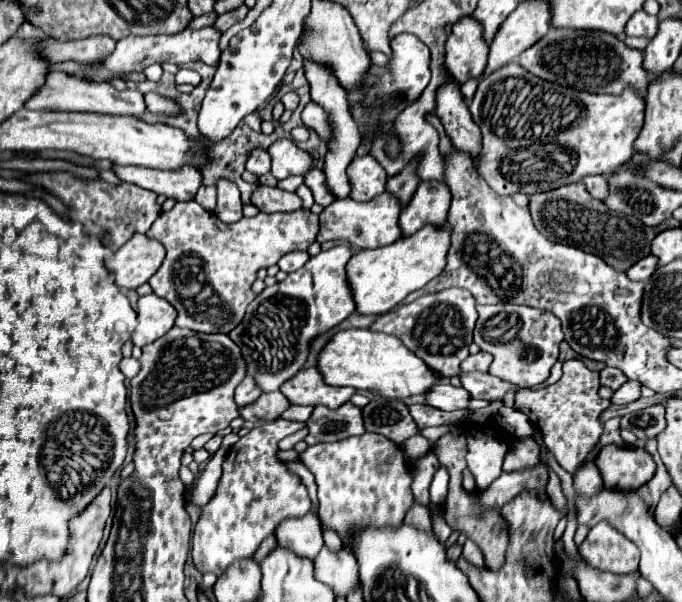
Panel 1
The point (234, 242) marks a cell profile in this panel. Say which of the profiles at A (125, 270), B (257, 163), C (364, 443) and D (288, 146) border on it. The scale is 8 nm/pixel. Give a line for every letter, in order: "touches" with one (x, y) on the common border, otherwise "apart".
A: touches (163, 258)
B: apart
C: apart
D: apart

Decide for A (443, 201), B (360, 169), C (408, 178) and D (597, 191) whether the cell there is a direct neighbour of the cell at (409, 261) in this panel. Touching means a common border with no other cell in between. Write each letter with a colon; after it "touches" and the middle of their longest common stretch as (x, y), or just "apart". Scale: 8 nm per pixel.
A: touches (423, 226)
B: apart
C: apart
D: apart

